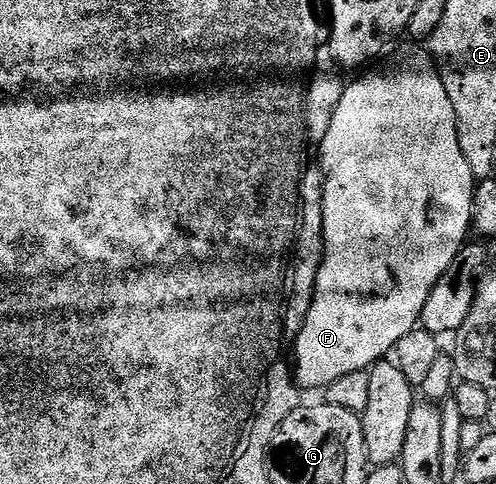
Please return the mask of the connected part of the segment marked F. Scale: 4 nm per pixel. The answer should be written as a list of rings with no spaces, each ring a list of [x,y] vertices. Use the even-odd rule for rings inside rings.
[[[411,46],[415,47],[401,48],[384,67],[379,67],[376,71],[364,70],[360,79],[344,86],[331,114],[325,141],[319,147],[319,165],[323,172],[323,260],[317,273],[315,296],[309,305],[309,313],[293,344],[293,374],[295,382],[303,389],[326,389],[330,383],[337,381],[337,377],[368,370],[374,363],[390,356],[397,341],[401,341],[405,333],[416,330],[421,309],[425,309],[425,301],[429,301],[433,285],[437,285],[445,269],[453,265],[453,257],[457,257],[469,239],[471,199],[475,196],[477,180],[473,169],[469,169],[469,161],[465,161],[465,153],[461,153],[461,141],[457,137],[457,113],[453,113],[453,101],[449,101],[449,93],[445,93],[445,85],[430,50],[423,48],[422,51],[419,48],[422,46]]]

